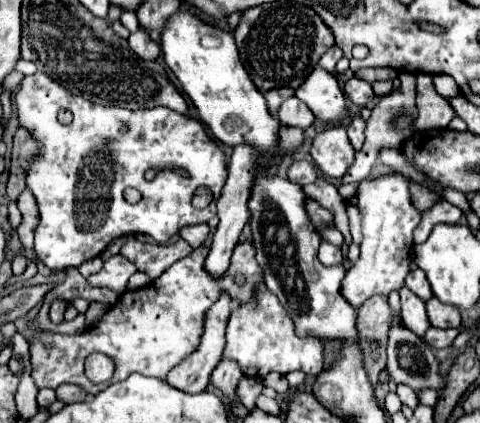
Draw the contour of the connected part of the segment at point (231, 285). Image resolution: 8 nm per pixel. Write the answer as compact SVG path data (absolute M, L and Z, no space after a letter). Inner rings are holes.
M243 242L235 246L231 256L231 266L221 280L213 280L203 270L203 260L209 248L201 246L193 250L193 254L171 264L157 280L141 290L131 290L121 296L121 300L105 312L101 322L75 336L65 334L41 334L31 342L31 364L33 364L33 380L37 388L57 388L63 382L79 384L89 394L101 392L107 384L125 380L129 374L139 372L143 376L159 376L165 374L177 364L177 292L219 292L219 288L227 292L235 292L235 300L245 304L253 298L253 288L259 280L263 280L261 268L255 262L255 250L251 242ZM235 274L243 274L245 282L237 284ZM91 352L103 352L115 360L115 374L105 384L93 384L83 372L83 360Z

